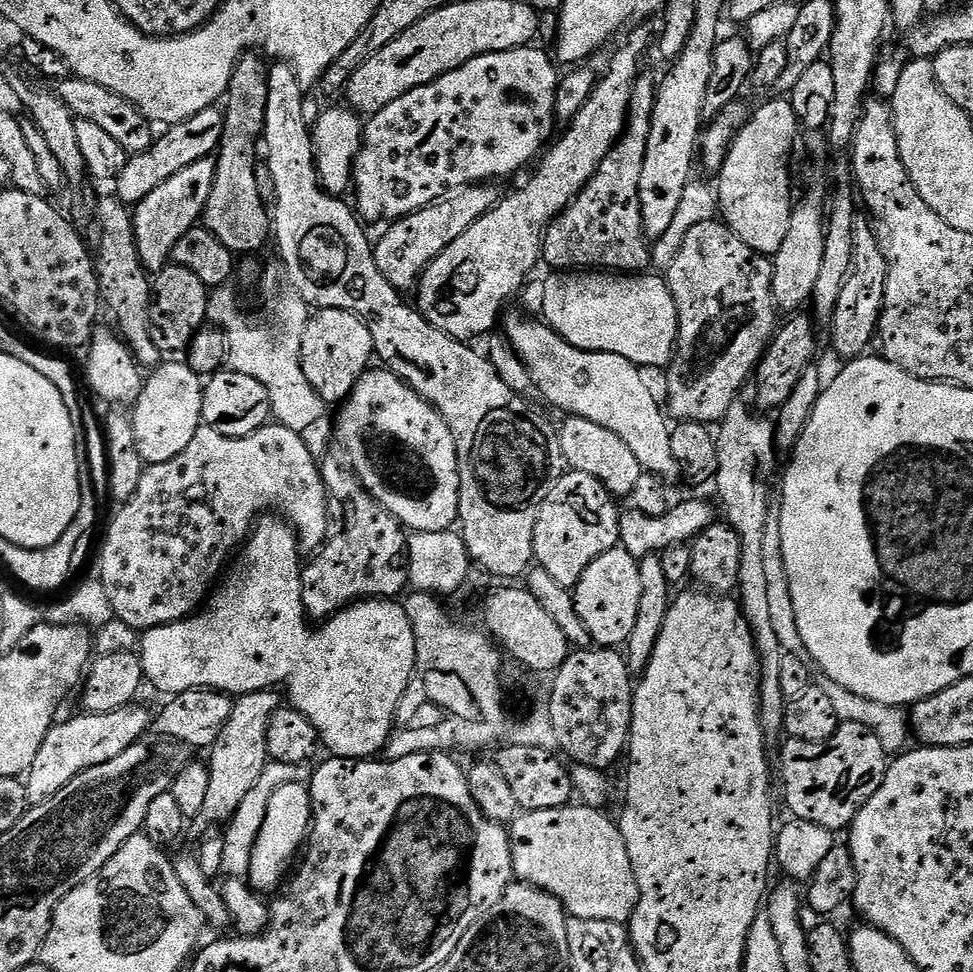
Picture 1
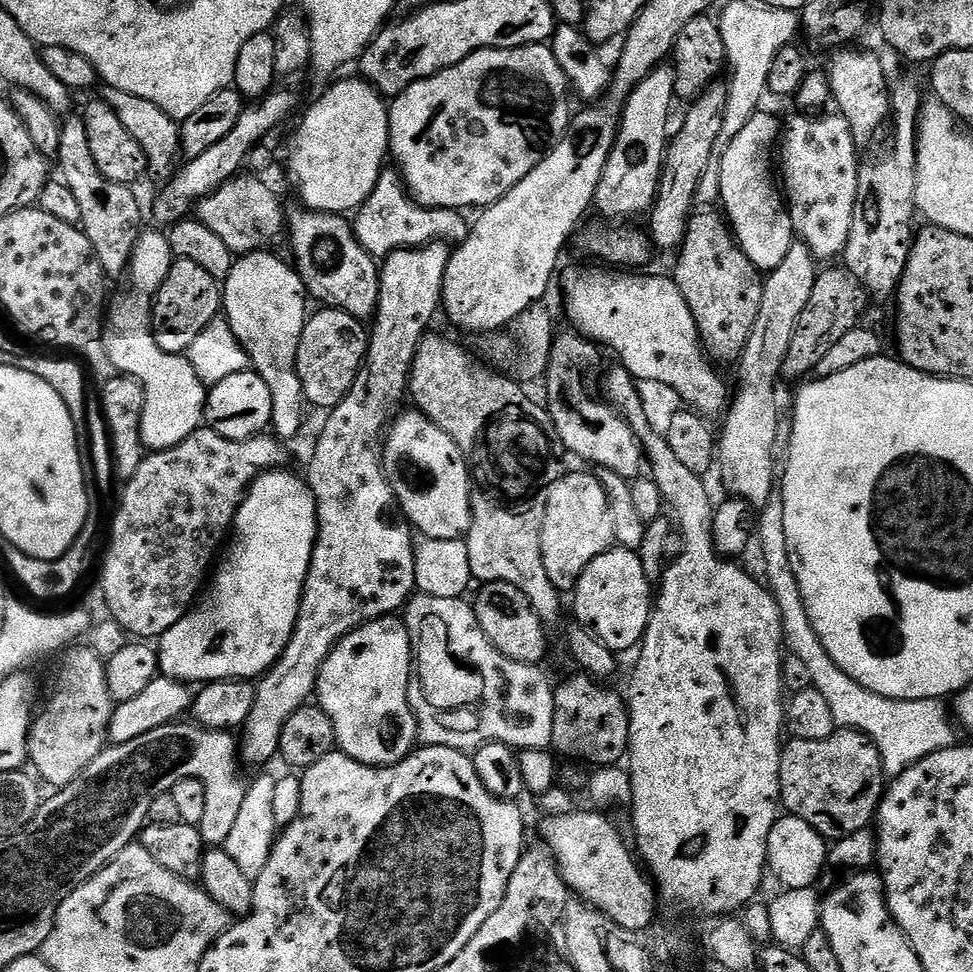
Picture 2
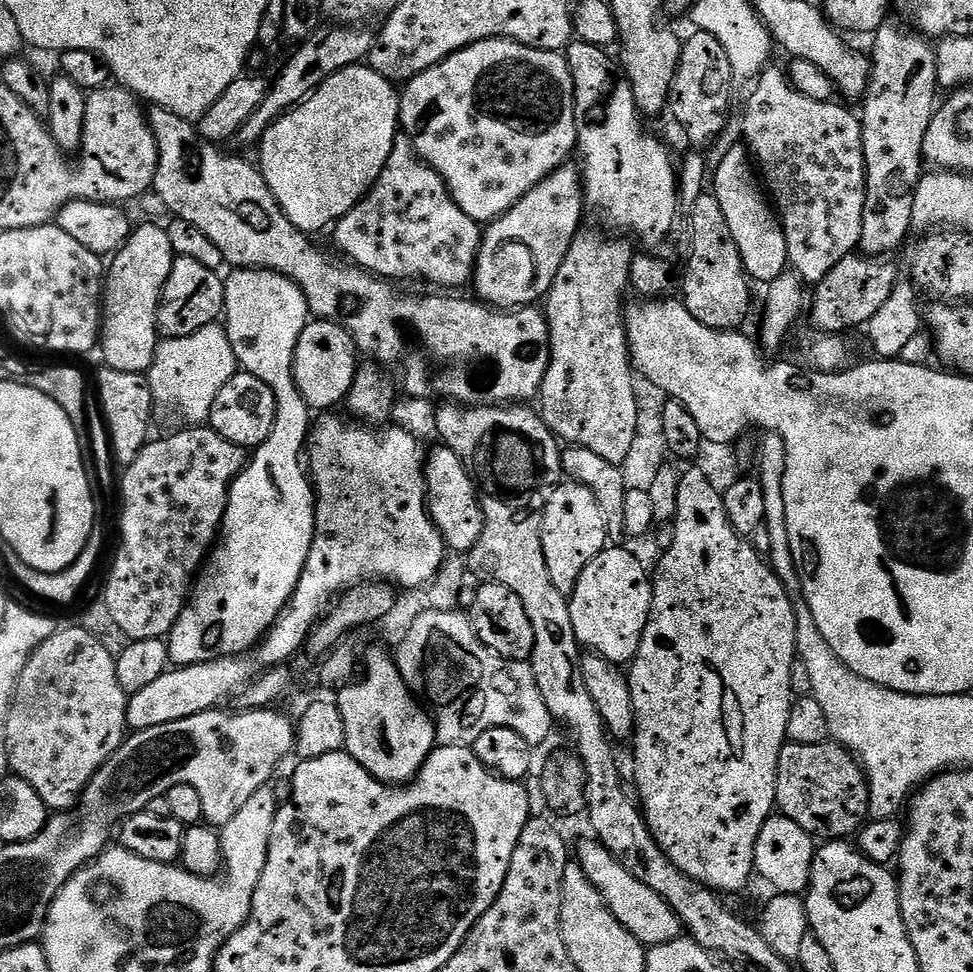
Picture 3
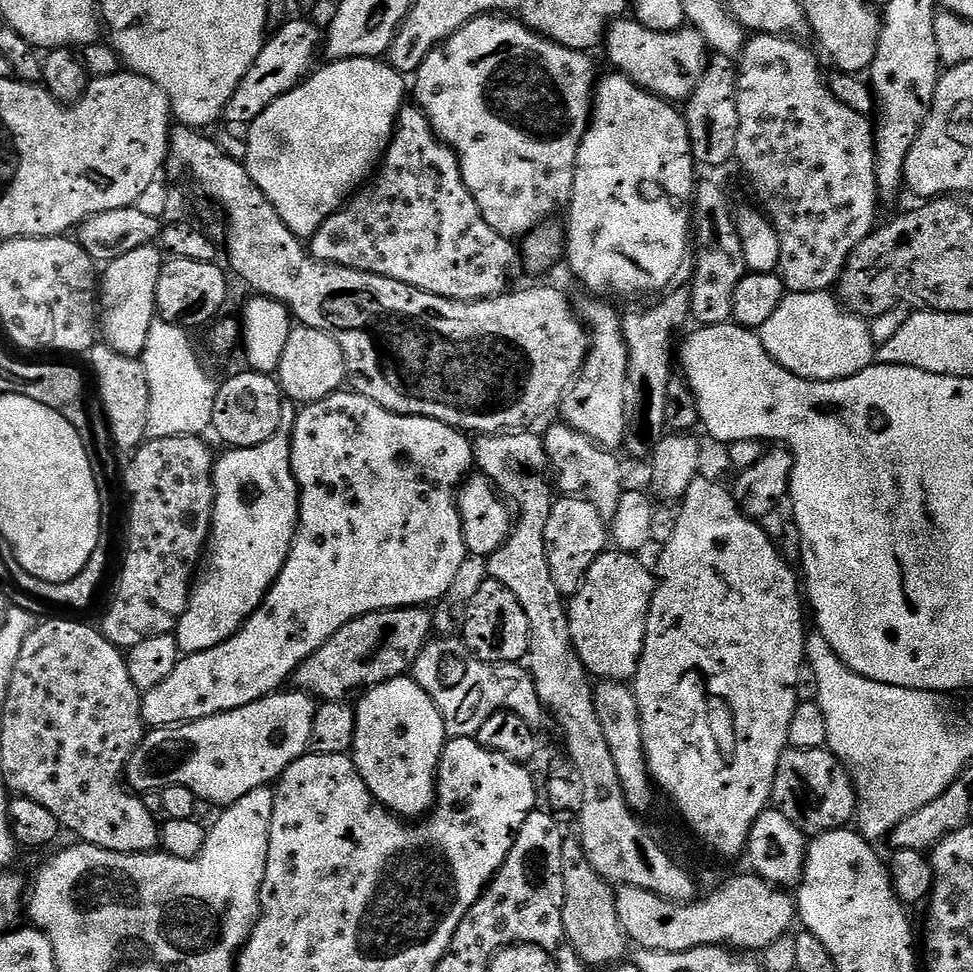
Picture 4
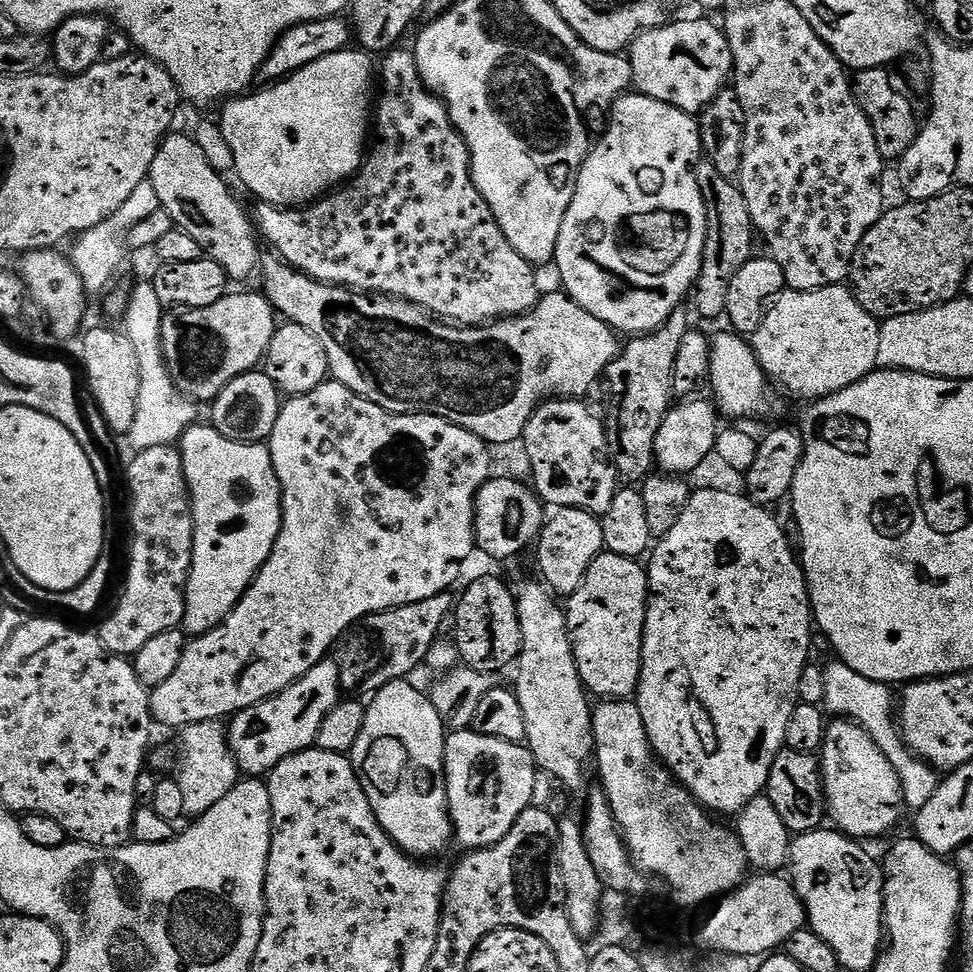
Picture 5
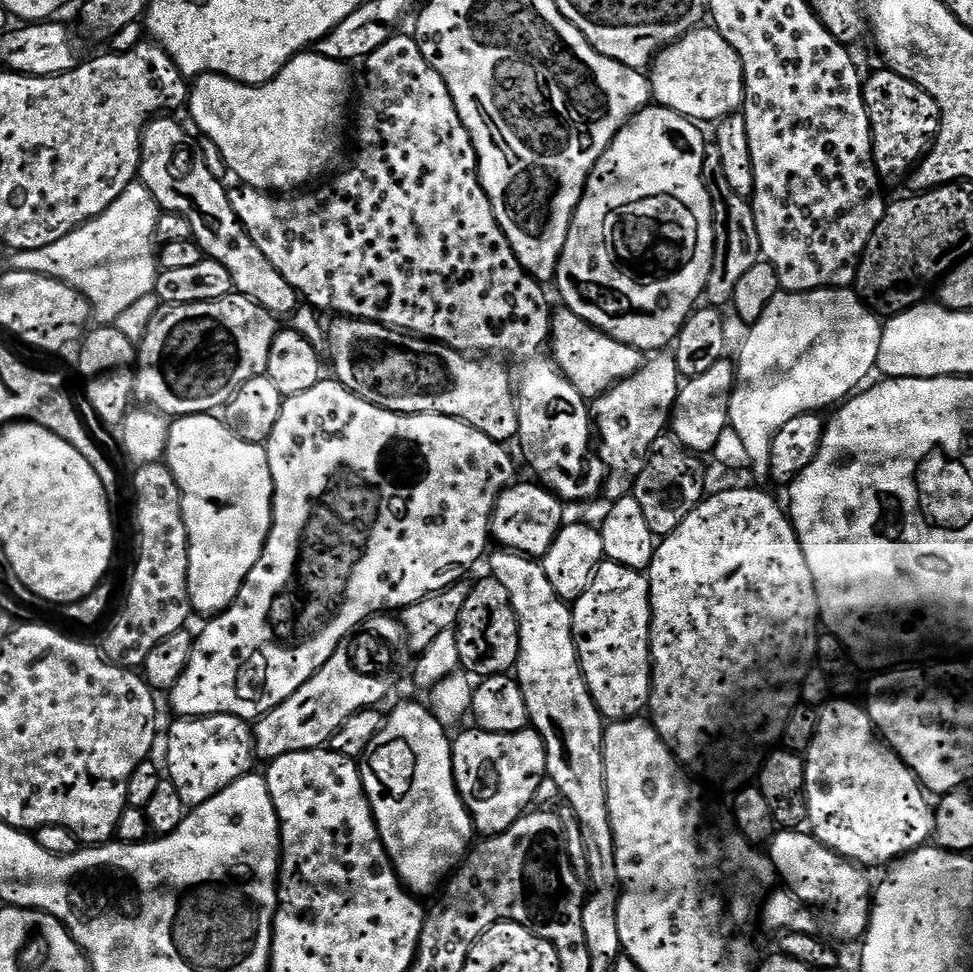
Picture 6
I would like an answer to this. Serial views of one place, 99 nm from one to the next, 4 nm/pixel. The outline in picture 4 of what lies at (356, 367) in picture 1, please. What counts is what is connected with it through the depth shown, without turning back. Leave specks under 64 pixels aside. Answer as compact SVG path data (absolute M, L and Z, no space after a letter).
M296 326L293 327L290 338L286 338L286 346L280 355L280 363L275 365L274 375L281 393L291 403L303 406L341 391L345 387L348 371L346 360L342 358L342 348L338 342L334 342L334 338L330 338L330 334Z

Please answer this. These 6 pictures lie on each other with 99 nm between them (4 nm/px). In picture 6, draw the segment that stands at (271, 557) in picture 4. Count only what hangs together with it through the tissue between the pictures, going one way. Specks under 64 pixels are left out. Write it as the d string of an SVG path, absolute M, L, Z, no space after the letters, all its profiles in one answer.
M216 414L178 416L168 425L166 463L182 494L193 613L219 616L238 598L272 529L274 482L268 449L238 438Z

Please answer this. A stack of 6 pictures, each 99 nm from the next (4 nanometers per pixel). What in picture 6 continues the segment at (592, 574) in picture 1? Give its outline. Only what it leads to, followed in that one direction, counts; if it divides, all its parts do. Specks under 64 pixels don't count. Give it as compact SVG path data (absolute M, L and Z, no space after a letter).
M605 559L598 567L596 573L592 576L592 581L586 586L584 593L579 596L571 605L572 610L572 633L576 639L576 653L580 659L580 669L584 675L584 681L588 687L590 698L594 706L600 711L605 721L626 720L636 718L641 715L640 711L645 711L648 698L652 695L652 652L648 648L648 631L652 625L652 603L648 597L648 577L643 571L627 568L621 564L615 564L613 560Z

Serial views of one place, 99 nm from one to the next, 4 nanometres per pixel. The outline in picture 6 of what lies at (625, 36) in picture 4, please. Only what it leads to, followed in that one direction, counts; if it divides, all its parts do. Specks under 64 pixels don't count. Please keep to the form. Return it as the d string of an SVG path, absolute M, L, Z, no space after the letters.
M712 26L693 28L657 52L650 65L650 79L653 101L688 120L719 122L727 116L737 115L744 107L742 62L734 46L730 46L730 42L726 42L726 38L722 38Z

